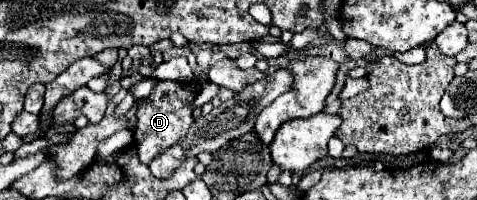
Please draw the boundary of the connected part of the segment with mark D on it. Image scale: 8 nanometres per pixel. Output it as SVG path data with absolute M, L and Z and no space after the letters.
M160 80L154 92L148 96L148 102L140 106L138 124L134 130L134 142L138 144L138 156L144 164L150 164L160 152L172 148L174 144L180 144L186 138L186 132L194 122L192 106L190 106L190 102L194 100L192 94L194 92L184 84Z

